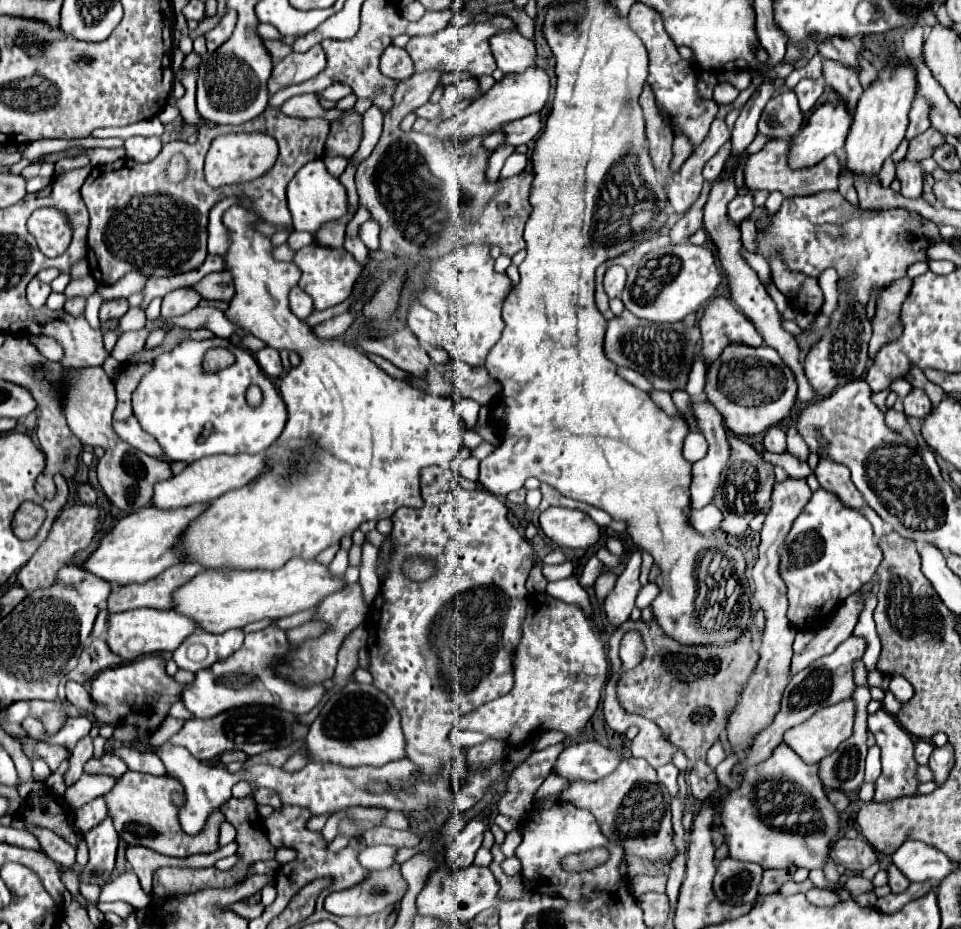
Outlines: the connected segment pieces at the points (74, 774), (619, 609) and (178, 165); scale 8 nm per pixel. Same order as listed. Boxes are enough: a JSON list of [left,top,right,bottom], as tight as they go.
[[64,735,93,787],[605,550,641,626],[167,154,185,182]]

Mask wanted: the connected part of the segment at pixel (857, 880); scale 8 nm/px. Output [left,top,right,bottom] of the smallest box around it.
[845,876,873,896]

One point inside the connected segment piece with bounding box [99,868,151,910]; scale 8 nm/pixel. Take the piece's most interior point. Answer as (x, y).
(127, 888)

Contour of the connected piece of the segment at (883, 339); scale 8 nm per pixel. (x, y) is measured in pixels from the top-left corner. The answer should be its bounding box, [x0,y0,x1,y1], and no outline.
[869,278,911,360]

